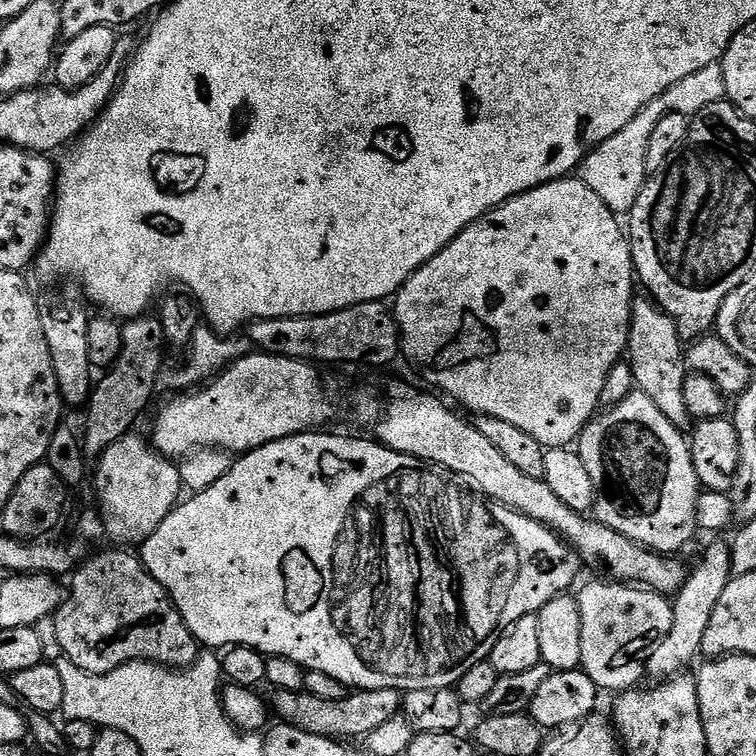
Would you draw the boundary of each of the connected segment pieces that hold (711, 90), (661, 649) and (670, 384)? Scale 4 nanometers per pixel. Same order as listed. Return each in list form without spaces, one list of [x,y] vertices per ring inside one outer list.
[[[723,63],[711,64],[706,66],[706,70],[698,70],[698,74],[690,74],[690,78],[682,78],[682,82],[670,86],[666,94],[647,104],[625,128],[614,134],[614,138],[606,138],[606,142],[589,152],[578,169],[578,179],[590,186],[590,190],[594,190],[594,194],[598,194],[602,202],[606,202],[610,211],[617,214],[631,213],[634,202],[638,202],[638,194],[649,179],[646,150],[650,146],[650,134],[654,134],[654,126],[658,126],[658,122],[662,122],[662,118],[666,118],[666,114],[671,112],[686,114],[690,118],[697,116],[699,112],[706,110],[706,106],[719,104],[725,97],[726,78]]]
[[[731,543],[710,545],[705,550],[700,565],[691,571],[687,584],[675,597],[674,626],[670,628],[670,634],[647,653],[650,675],[660,676],[656,678],[679,676],[687,673],[692,663],[697,663],[696,655],[699,657],[704,647],[706,626],[710,626],[710,618],[714,618],[714,610],[718,610],[718,602],[722,602],[722,594],[726,594],[726,586],[733,578]]]
[[[651,298],[633,299],[632,302],[632,325],[628,331],[628,346],[626,349],[626,360],[631,365],[633,378],[635,380],[635,387],[646,394],[646,398],[650,398],[650,402],[654,402],[654,406],[658,406],[658,410],[662,410],[662,414],[666,414],[666,418],[670,418],[670,422],[678,429],[684,430],[693,423],[692,415],[686,410],[686,398],[684,397],[684,382],[686,379],[686,350],[682,345],[682,337],[679,330],[674,326],[674,322],[657,306],[656,301]]]

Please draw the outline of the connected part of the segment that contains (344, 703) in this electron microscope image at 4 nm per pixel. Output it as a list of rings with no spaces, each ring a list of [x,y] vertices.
[[[393,688],[373,692],[356,690],[338,702],[325,702],[324,699],[314,698],[305,691],[277,691],[275,696],[276,712],[283,723],[293,724],[294,727],[301,728],[312,735],[325,736],[330,740],[341,742],[363,741],[370,734],[374,734],[378,726],[390,722],[390,718],[399,716],[402,712],[402,693]]]

